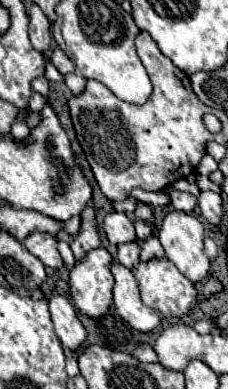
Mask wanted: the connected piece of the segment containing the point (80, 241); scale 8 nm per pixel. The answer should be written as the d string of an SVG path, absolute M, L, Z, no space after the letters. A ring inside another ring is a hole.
M86 207L82 211L82 227L80 227L80 233L76 235L76 239L70 243L72 247L72 253L76 257L76 261L80 263L88 251L100 247L100 239L98 239L98 231L96 231L96 223L94 223L94 207Z

